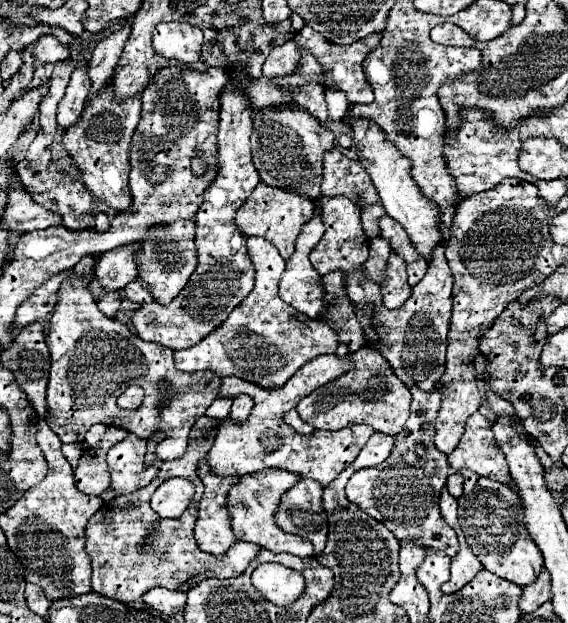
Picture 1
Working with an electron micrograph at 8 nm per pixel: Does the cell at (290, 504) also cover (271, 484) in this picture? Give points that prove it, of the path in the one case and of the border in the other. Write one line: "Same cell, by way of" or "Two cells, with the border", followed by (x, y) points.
Two cells, with the border (300, 479), (297, 484), (291, 486), (281, 496), (275, 512), (275, 524), (283, 532), (310, 540), (314, 546), (314, 556)

